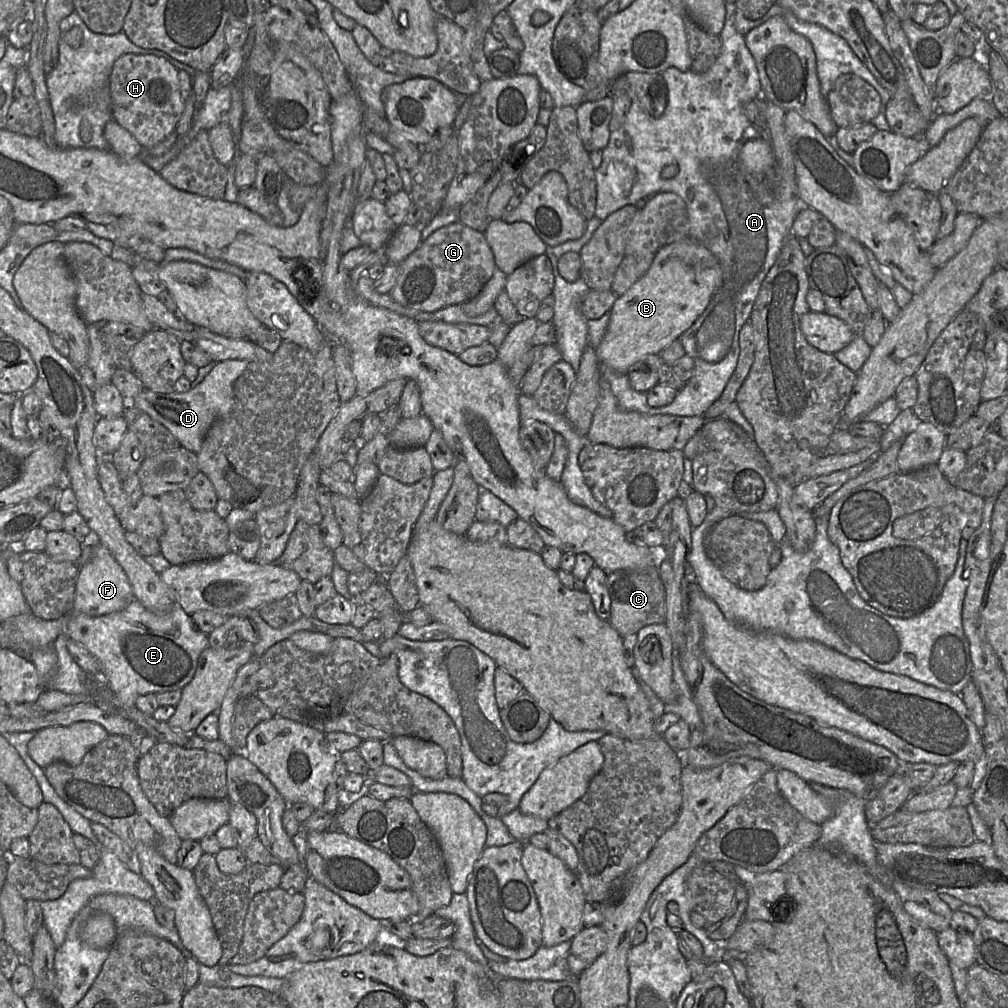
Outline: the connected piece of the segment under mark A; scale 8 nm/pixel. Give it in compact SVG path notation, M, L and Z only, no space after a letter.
M726 2L725 8L725 23L719 36L721 51L712 67L704 73L680 71L675 67L662 71L668 89L668 102L662 116L653 118L632 102L624 124L610 133L609 142L602 150L602 163L595 170L596 218L604 221L622 207L634 205L660 192L675 193L683 199L687 207L689 237L707 248L722 268L722 282L708 306L679 337L685 355L694 361L694 374L670 404L653 407L653 414L656 415L703 416L719 399L737 366L740 330L750 321L760 287L784 243L793 235L794 220L804 207L797 184L792 192L788 182L778 180L775 154L767 138L768 133L762 136L762 132L753 131L753 122L749 121L744 112L747 102L761 96L762 86L755 59L745 42L745 35L735 28L737 7L735 3Z

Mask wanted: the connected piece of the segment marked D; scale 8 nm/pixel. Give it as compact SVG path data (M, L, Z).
M237 359L216 362L205 379L188 392L162 394L144 389L129 402L129 405L147 413L165 426L179 440L182 447L197 454L212 424L233 408L234 383L244 373L249 363L247 360Z

